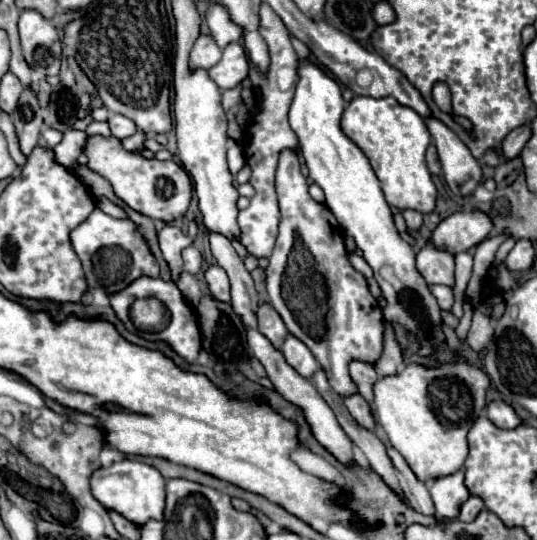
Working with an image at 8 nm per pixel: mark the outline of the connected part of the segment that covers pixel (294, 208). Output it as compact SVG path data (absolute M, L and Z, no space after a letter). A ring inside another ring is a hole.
M283 150L279 154L279 166L277 166L277 176L275 176L275 190L277 190L277 200L279 200L279 210L281 210L281 222L279 222L279 236L277 244L273 250L273 256L269 258L269 268L267 272L267 292L269 292L269 304L279 312L283 318L289 334L299 338L317 358L321 368L325 370L331 388L347 398L357 394L355 382L349 376L349 364L353 360L361 360L367 364L375 364L381 354L383 354L383 330L385 330L385 320L381 314L381 308L377 300L371 296L367 288L367 280L361 272L357 272L351 262L349 254L343 244L343 230L339 228L335 216L331 210L319 202L315 202L309 196L309 184L305 176L301 174L299 168L299 158L293 150ZM295 236L299 236L311 254L315 256L319 264L319 272L325 276L325 282L329 286L329 312L327 312L327 334L323 340L313 340L309 338L299 324L295 322L293 314L289 312L285 300L281 298L281 274L287 264L287 256L293 248Z

